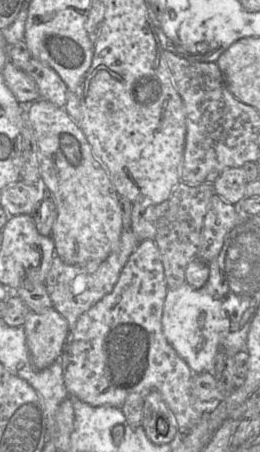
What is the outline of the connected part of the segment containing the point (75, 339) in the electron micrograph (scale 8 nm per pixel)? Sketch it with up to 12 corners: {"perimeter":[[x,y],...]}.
{"perimeter":[[154,240],[69,328],[69,397],[121,408],[156,391],[182,435],[202,414],[163,334]]}

